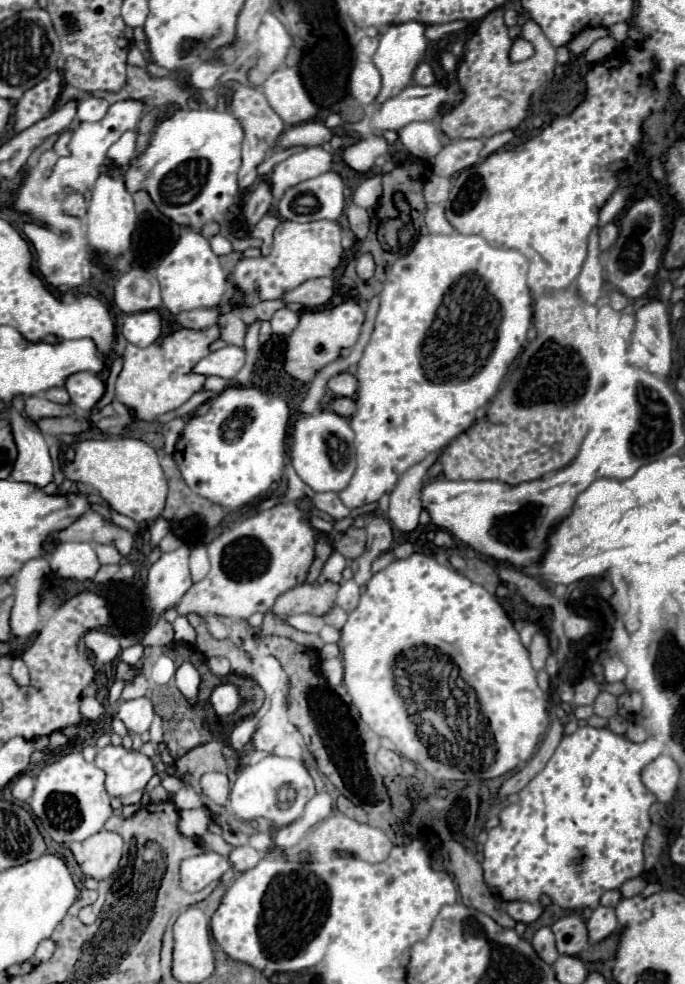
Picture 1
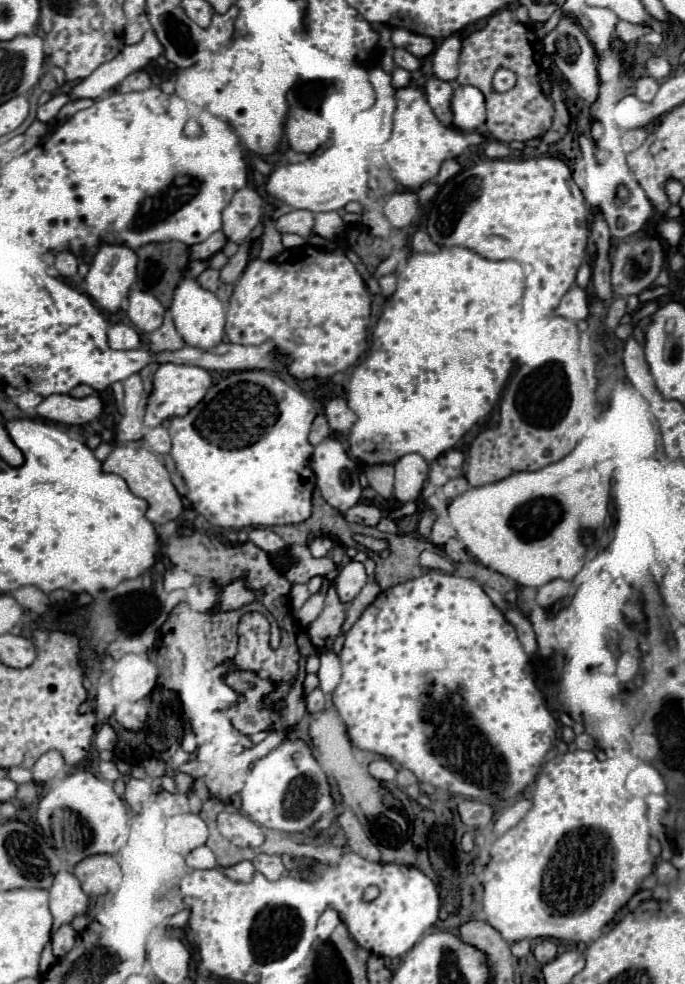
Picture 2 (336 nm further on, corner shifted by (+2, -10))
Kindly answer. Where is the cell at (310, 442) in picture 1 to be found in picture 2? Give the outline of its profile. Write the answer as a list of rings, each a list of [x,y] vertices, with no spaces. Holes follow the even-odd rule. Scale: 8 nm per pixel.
[[[328,438],[322,444],[318,444],[312,452],[310,458],[310,466],[312,472],[316,476],[316,486],[322,492],[322,498],[336,508],[340,514],[344,514],[346,510],[350,510],[352,506],[356,506],[360,502],[360,494],[362,494],[362,486],[360,486],[360,466],[354,462],[354,458],[346,452],[344,444],[336,438]]]

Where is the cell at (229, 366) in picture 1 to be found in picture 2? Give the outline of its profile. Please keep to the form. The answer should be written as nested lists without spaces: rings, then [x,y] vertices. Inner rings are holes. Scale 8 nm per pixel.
[[[160,364],[160,368],[154,374],[154,390],[148,398],[146,406],[146,426],[160,426],[164,418],[174,418],[174,416],[184,416],[188,414],[208,392],[212,386],[212,376],[198,366],[180,366],[180,364]]]

